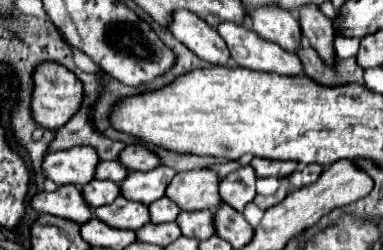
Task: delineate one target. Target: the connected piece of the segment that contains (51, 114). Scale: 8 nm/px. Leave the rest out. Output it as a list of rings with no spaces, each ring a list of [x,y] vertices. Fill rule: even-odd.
[[[42,62],[34,66],[32,72],[32,100],[30,100],[30,114],[34,118],[34,122],[38,122],[44,128],[56,130],[62,124],[66,124],[70,120],[70,116],[78,110],[80,100],[82,100],[82,82],[64,66],[60,66],[58,62]]]

